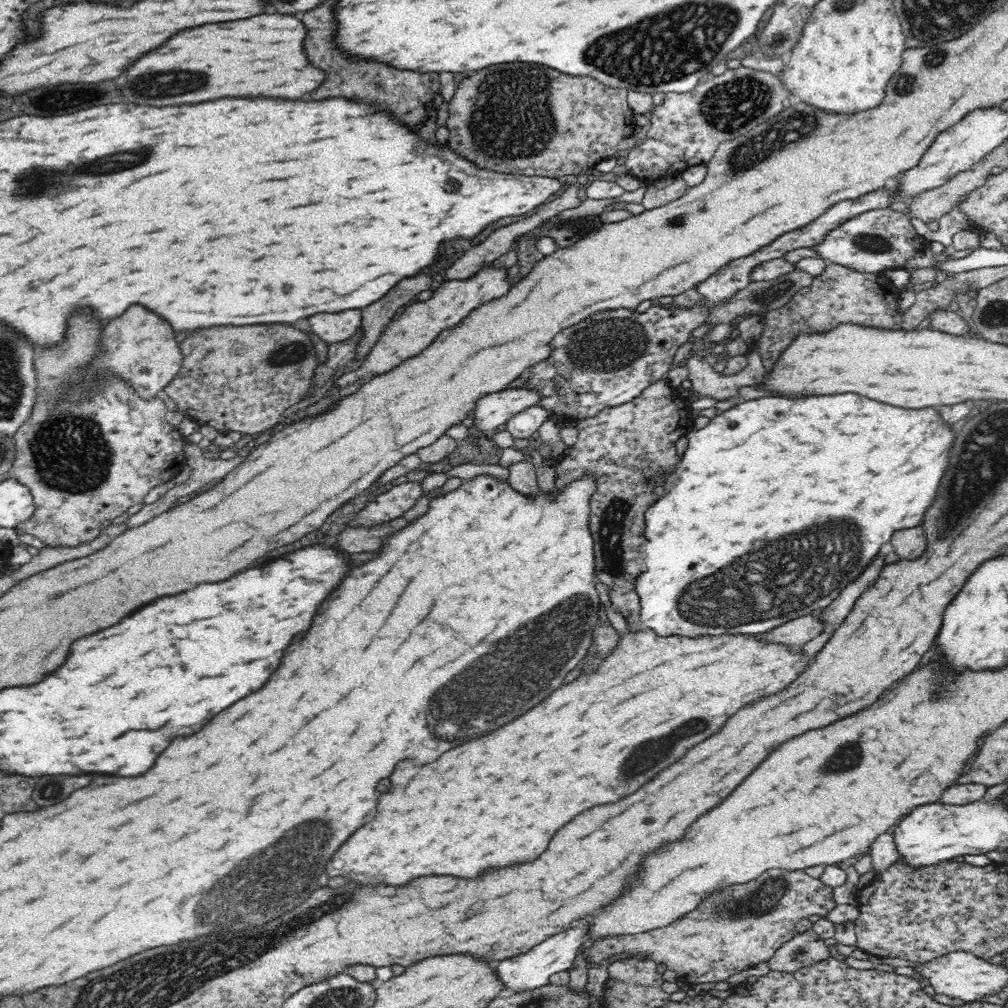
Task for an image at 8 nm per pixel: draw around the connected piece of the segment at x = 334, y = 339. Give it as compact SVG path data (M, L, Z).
M345 310L336 314L316 314L308 318L312 332L328 345L339 343L354 336L362 324L362 310Z

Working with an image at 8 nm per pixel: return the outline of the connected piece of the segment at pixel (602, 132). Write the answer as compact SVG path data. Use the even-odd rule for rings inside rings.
M500 64L500 66L492 66L492 68L484 68L480 72L476 72L474 76L466 78L458 90L455 90L454 98L450 102L450 114L446 120L446 128L448 128L448 148L470 160L474 166L478 168L486 168L492 172L501 172L502 174L522 175L522 176L542 176L550 178L558 178L564 175L582 174L583 170L594 168L602 159L614 156L618 150L618 142L633 136L633 130L636 126L634 119L635 112L629 107L627 101L627 90L620 88L610 88L605 84L598 84L592 78L576 78L576 76L564 76L562 72L556 72L548 66L542 64Z

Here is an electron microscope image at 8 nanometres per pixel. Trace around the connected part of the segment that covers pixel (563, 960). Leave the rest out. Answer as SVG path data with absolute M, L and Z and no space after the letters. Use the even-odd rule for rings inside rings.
M584 921L581 925L573 926L544 940L542 944L534 946L530 952L526 954L520 954L520 956L514 956L514 958L508 958L508 960L502 960L498 964L498 979L502 981L502 986L511 988L514 992L522 992L532 989L540 988L541 986L549 984L549 978L553 974L568 971L572 968L572 962L580 950L580 946L584 942L590 940L590 931L588 931L588 921Z

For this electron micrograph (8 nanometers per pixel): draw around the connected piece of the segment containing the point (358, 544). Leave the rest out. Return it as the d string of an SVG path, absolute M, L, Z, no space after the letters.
M402 516L373 527L347 526L338 536L338 548L342 552L374 552L376 548L380 548L380 538L404 528L408 522Z

